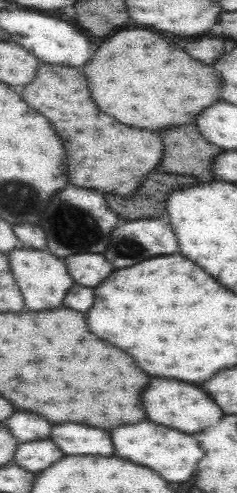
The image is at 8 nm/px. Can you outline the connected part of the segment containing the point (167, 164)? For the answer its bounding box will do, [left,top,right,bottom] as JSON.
[159,125,221,181]

